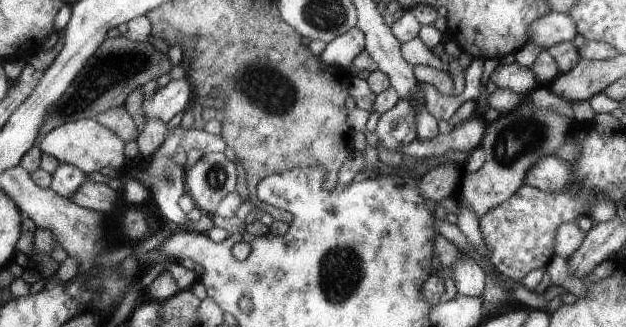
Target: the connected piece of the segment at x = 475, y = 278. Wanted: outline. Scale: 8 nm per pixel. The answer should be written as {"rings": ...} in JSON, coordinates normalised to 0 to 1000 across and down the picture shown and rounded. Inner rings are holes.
{"rings":[[[749,780],[736,786],[720,813],[727,878],[736,902],[770,908],[776,887],[778,838],[768,810]]]}

